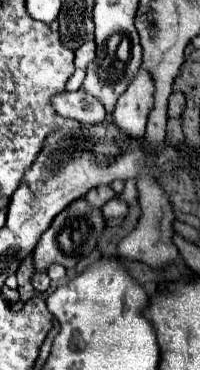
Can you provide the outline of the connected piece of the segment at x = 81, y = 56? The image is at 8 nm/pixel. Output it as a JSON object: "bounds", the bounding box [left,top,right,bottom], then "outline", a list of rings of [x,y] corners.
{"bounds":[76,41,96,67],"outline":[[[86,41],[78,51],[76,51],[76,67],[86,67],[92,59],[96,57],[96,43],[94,41]]]}

